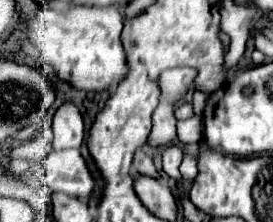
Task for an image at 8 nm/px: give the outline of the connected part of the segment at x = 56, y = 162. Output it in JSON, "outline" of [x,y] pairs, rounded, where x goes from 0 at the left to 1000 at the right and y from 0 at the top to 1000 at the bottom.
{"outline":[[[286,671],[242,680],[190,680],[161,716],[161,824],[198,869],[242,869],[256,887],[322,905],[352,842],[352,806],[322,761],[315,716]]]}

